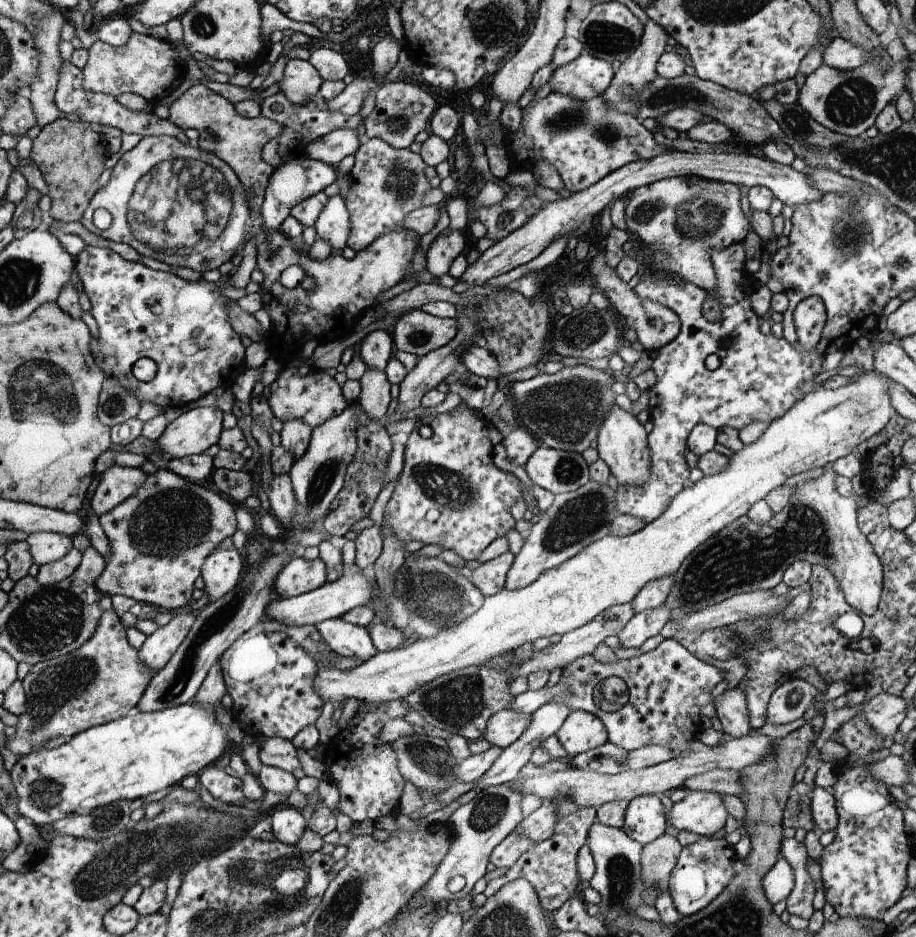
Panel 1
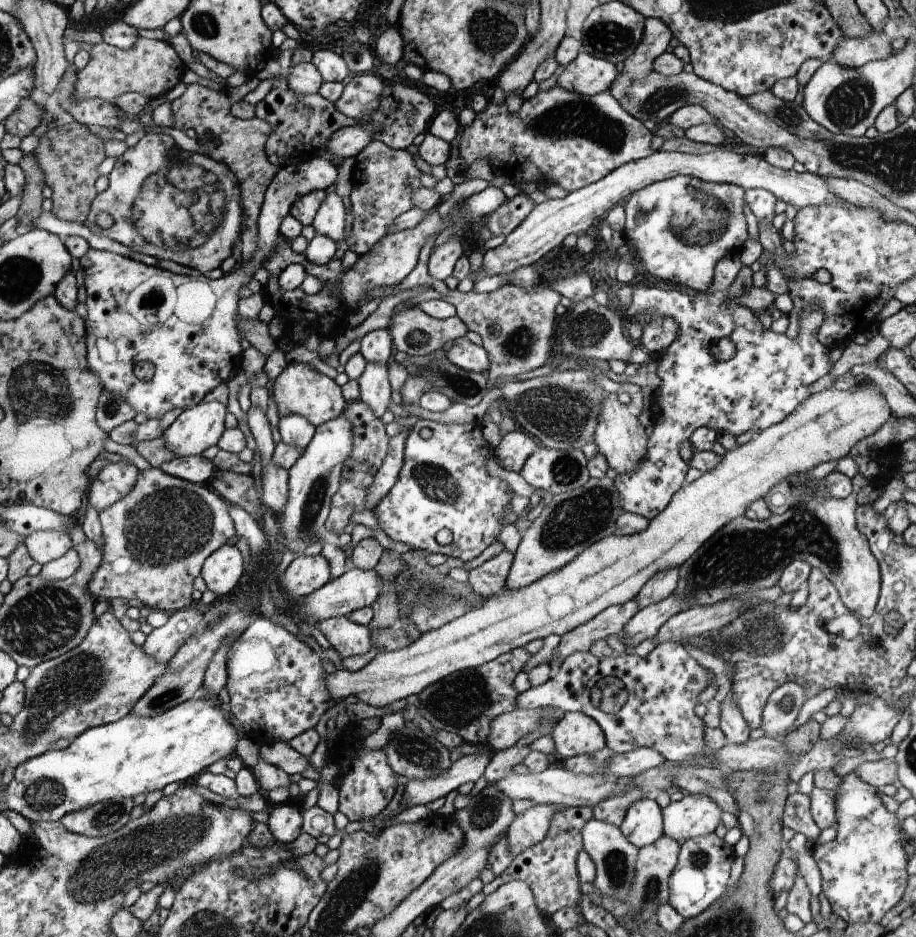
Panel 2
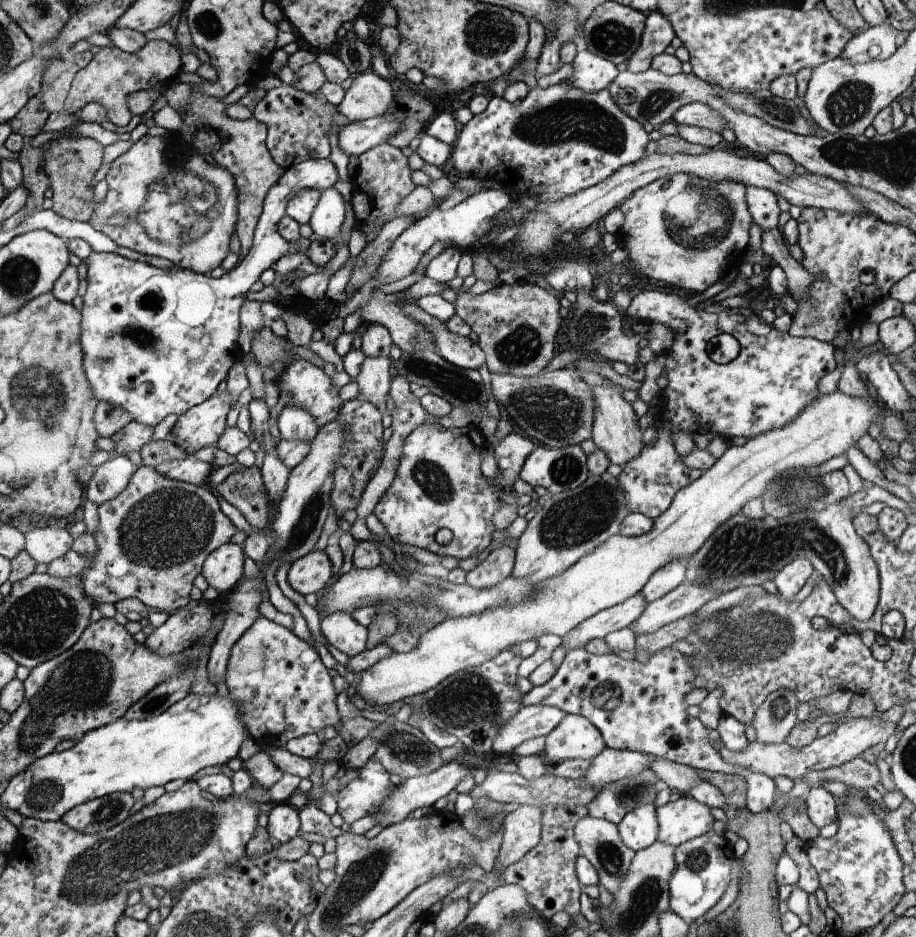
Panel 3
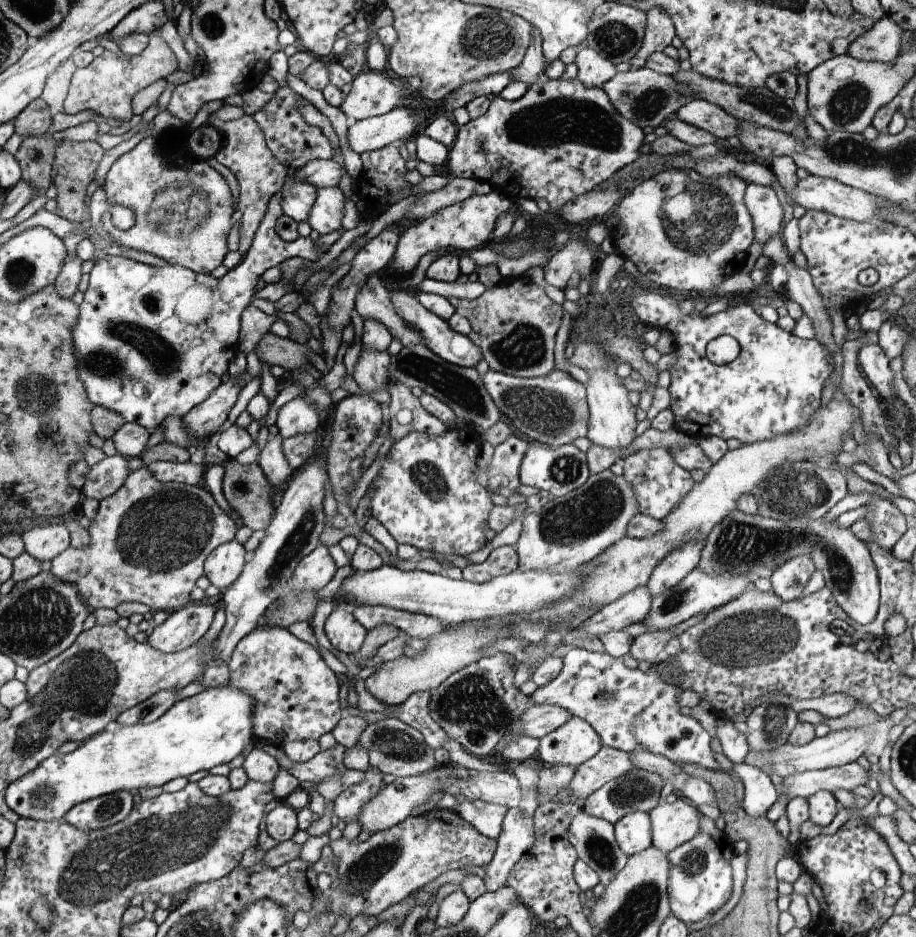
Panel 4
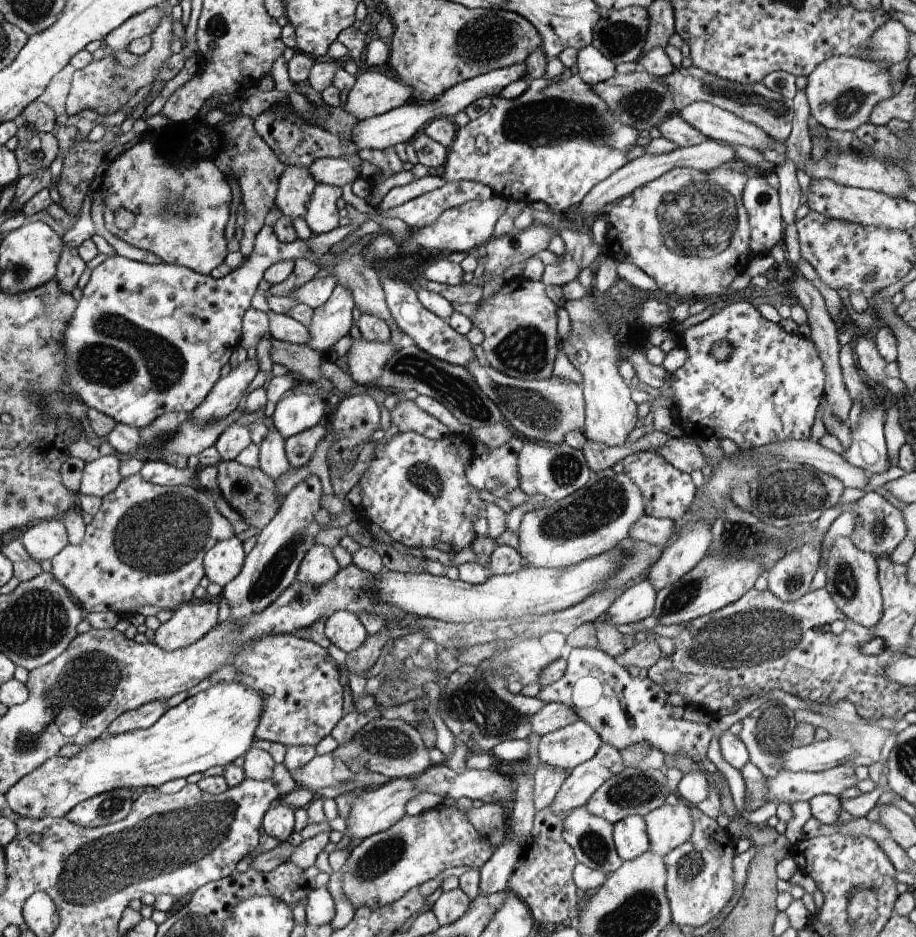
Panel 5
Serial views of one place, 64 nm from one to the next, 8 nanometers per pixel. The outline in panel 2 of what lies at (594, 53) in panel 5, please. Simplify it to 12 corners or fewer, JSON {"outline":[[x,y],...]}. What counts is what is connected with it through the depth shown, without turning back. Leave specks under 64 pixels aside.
{"outline":[[581,51],[556,86],[594,96],[610,89],[615,63]]}

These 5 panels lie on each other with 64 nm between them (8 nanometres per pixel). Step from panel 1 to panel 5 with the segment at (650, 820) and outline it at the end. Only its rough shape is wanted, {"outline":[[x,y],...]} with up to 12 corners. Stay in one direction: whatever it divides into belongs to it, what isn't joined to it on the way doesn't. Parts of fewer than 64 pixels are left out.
{"outline":[[644,816],[614,824],[615,846],[624,861],[650,848]]}

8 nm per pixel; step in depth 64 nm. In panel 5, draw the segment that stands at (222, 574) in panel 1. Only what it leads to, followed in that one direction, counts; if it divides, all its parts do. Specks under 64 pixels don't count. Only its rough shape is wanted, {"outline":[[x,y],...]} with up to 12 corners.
{"outline":[[236,536],[207,553],[208,580],[224,588],[242,572]]}

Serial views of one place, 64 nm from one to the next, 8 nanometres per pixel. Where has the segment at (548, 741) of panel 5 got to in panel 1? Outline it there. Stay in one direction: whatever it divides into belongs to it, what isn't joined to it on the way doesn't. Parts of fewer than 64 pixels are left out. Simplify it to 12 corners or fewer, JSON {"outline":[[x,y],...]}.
{"outline":[[570,712],[556,736],[568,759],[610,740],[603,720]]}

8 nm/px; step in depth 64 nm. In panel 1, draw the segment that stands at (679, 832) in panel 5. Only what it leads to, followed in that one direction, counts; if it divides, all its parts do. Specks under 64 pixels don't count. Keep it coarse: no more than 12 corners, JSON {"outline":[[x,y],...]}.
{"outline":[[690,791],[667,814],[678,832],[711,837],[728,815],[722,794]]}

